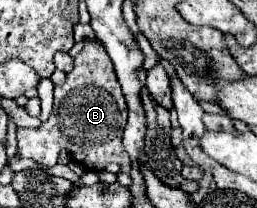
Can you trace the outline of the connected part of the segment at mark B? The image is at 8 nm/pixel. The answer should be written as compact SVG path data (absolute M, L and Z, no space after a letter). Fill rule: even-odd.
M89 40L89 42L85 42L85 48L81 50L81 54L77 54L75 68L67 74L65 84L55 88L55 104L53 104L53 112L51 112L49 120L45 124L41 124L41 128L35 128L35 130L17 128L17 154L21 158L35 160L43 168L49 168L49 166L55 166L59 152L63 148L67 148L75 162L79 162L91 170L99 170L111 162L117 162L121 168L129 168L129 156L121 144L125 124L127 124L127 104L125 104L125 96L121 92L121 86L117 82L111 58L99 40Z

